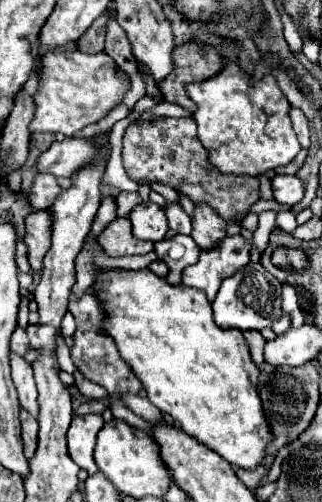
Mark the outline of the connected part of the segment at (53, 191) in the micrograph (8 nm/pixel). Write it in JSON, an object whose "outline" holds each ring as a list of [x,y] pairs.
{"outline":[[[37,174],[37,176],[33,178],[31,190],[27,192],[31,210],[33,210],[33,212],[37,212],[37,210],[47,210],[47,208],[53,204],[53,200],[57,198],[59,192],[61,192],[61,188],[57,186],[55,176],[51,176],[51,174]]]}

